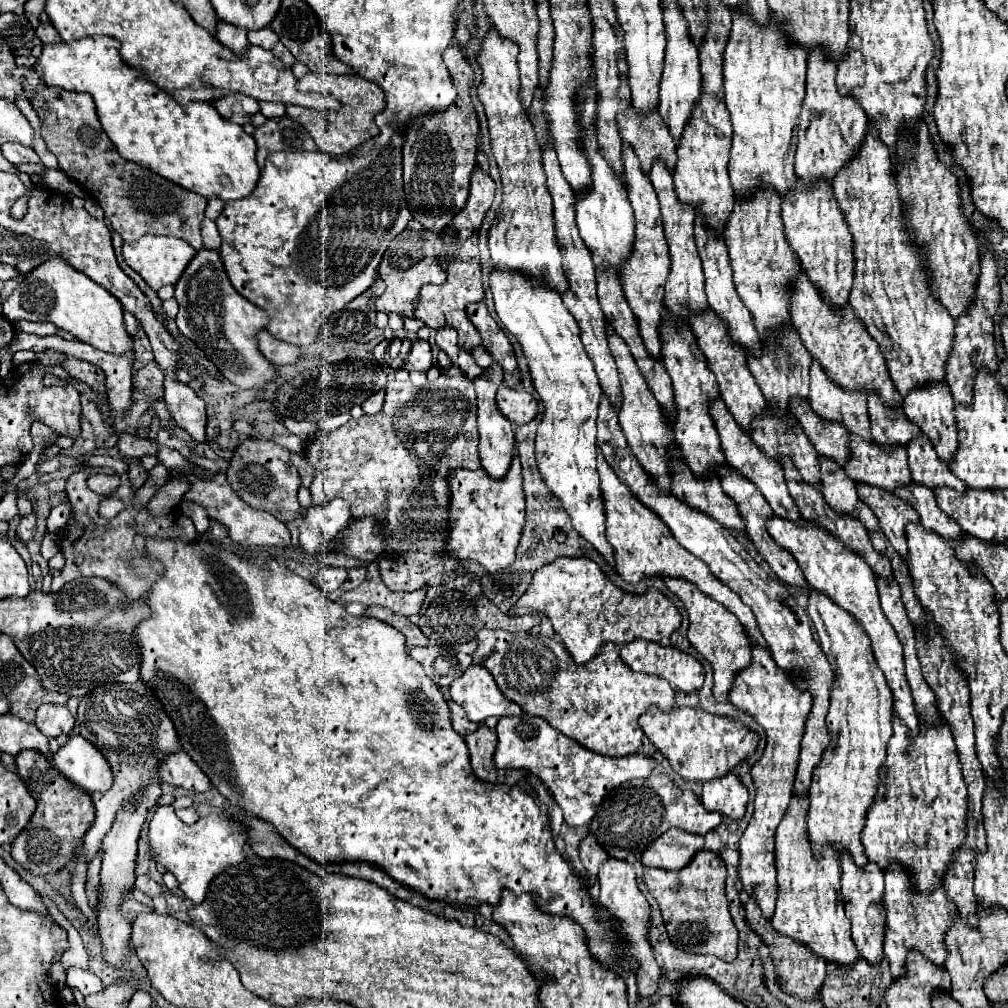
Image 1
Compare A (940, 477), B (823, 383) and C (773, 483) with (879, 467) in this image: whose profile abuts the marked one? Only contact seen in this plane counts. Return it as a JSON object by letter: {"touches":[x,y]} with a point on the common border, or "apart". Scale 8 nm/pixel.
{"A":{"touches":[908,464]},"B":{"touches":[860,436]},"C":"apart"}

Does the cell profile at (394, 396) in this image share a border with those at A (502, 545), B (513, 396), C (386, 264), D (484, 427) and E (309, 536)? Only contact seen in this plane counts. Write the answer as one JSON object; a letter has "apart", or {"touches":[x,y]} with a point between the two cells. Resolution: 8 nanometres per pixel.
{"A":{"touches":[450,496]},"B":"apart","C":"apart","D":{"touches":[476,424]},"E":{"touches":[335,499]}}

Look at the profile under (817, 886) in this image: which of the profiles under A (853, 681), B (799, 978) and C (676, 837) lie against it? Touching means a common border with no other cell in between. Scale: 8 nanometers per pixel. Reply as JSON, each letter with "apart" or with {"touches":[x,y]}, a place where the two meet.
{"A":{"touches":[806,828]},"B":{"touches":[798,942]},"C":"apart"}

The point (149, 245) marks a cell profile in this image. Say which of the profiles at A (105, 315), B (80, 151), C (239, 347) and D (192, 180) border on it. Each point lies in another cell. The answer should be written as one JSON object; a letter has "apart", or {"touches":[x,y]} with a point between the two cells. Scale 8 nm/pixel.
{"A":"apart","B":{"touches":[166,235]},"C":{"touches":[185,267]},"D":"apart"}

